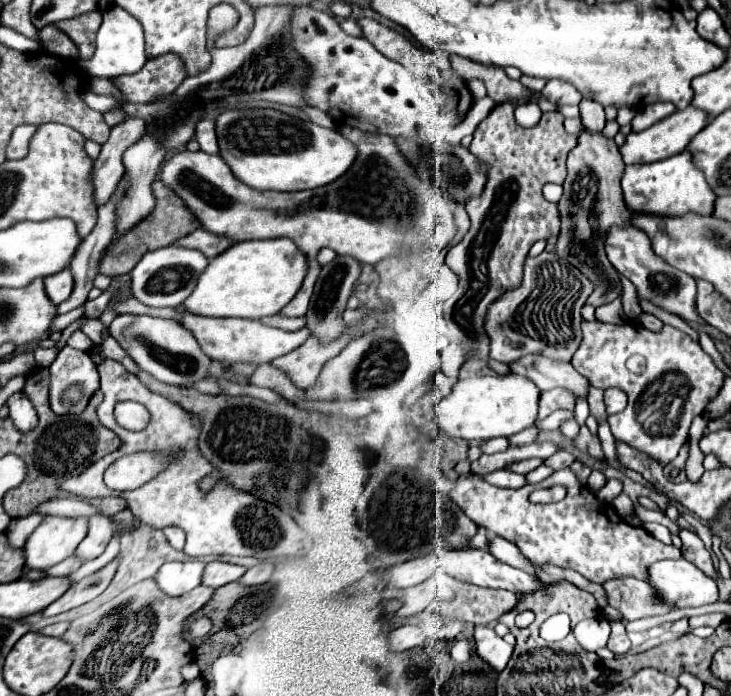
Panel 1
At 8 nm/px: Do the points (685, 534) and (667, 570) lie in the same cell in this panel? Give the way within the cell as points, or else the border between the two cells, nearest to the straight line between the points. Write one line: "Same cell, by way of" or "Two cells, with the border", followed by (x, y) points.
Two cells, with the border (682, 558), (696, 564), (707, 577), (711, 577), (714, 580)

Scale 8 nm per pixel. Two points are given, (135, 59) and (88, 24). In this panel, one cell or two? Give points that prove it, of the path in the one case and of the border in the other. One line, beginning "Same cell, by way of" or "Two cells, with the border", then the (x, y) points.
Two cells, with the border (80, 61), (90, 60), (94, 56), (94, 53), (96, 51), (96, 35), (100, 29), (100, 25), (102, 25), (103, 12)

